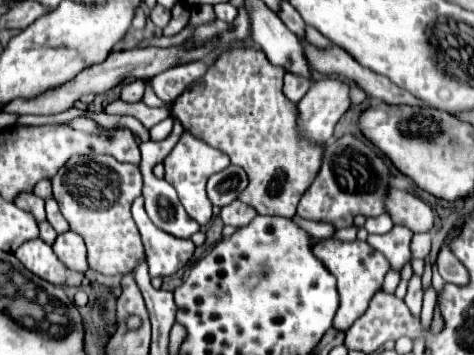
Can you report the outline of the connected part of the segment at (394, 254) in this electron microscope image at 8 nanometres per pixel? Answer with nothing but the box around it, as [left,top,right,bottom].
[368,226,412,270]

